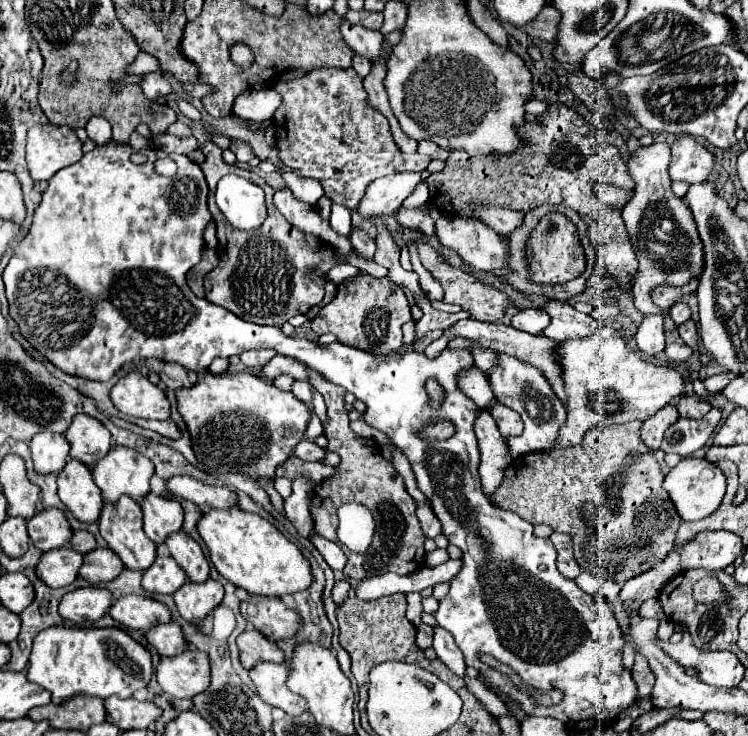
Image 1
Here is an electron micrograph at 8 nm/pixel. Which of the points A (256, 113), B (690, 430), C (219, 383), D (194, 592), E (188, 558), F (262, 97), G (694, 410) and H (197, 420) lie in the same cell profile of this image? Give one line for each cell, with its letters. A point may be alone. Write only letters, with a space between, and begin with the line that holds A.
A F
B
C H
D
E
G

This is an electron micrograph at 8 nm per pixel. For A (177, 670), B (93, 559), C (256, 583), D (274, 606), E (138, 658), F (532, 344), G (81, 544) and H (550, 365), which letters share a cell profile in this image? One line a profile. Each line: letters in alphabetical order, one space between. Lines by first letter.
A
B
C
D
E
F H
G

